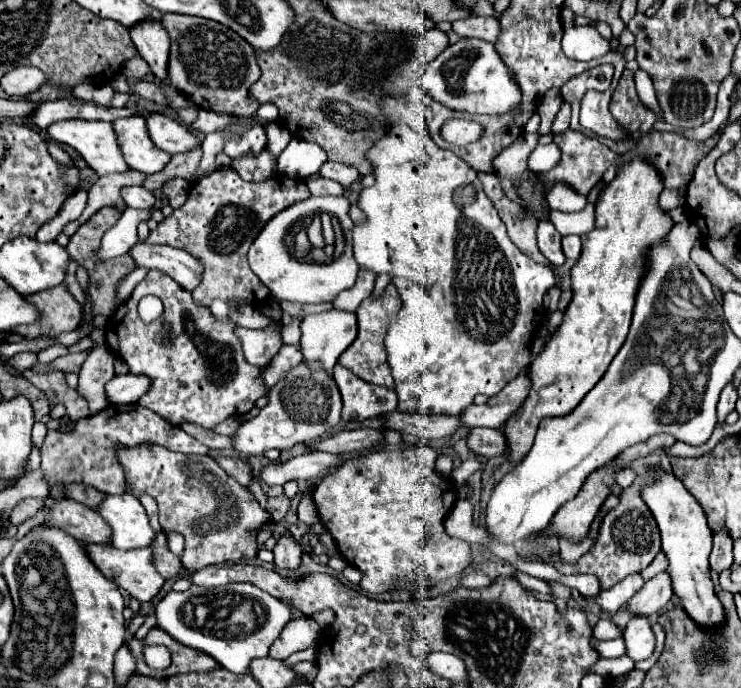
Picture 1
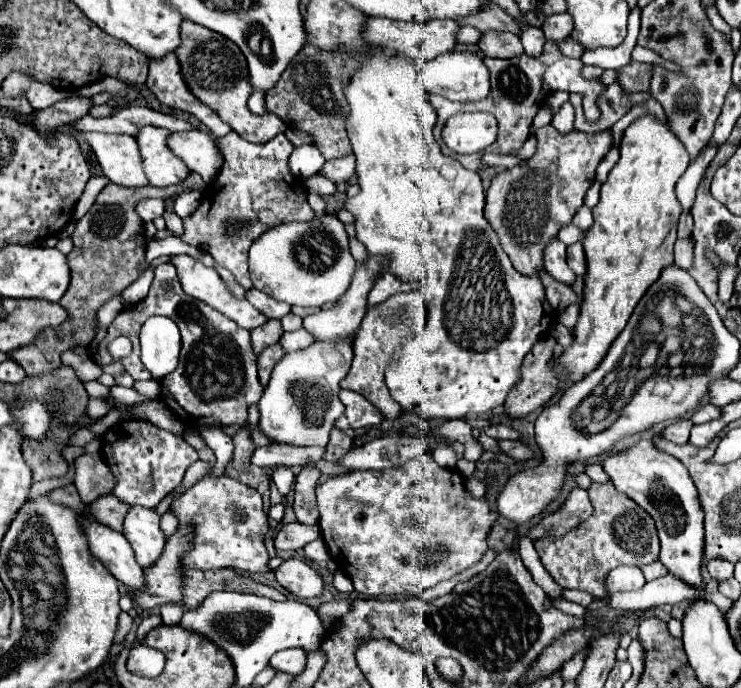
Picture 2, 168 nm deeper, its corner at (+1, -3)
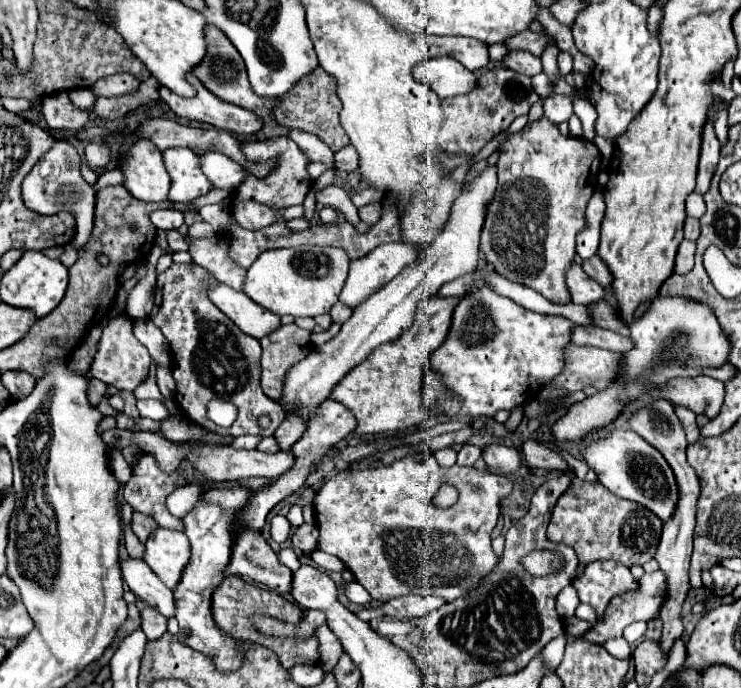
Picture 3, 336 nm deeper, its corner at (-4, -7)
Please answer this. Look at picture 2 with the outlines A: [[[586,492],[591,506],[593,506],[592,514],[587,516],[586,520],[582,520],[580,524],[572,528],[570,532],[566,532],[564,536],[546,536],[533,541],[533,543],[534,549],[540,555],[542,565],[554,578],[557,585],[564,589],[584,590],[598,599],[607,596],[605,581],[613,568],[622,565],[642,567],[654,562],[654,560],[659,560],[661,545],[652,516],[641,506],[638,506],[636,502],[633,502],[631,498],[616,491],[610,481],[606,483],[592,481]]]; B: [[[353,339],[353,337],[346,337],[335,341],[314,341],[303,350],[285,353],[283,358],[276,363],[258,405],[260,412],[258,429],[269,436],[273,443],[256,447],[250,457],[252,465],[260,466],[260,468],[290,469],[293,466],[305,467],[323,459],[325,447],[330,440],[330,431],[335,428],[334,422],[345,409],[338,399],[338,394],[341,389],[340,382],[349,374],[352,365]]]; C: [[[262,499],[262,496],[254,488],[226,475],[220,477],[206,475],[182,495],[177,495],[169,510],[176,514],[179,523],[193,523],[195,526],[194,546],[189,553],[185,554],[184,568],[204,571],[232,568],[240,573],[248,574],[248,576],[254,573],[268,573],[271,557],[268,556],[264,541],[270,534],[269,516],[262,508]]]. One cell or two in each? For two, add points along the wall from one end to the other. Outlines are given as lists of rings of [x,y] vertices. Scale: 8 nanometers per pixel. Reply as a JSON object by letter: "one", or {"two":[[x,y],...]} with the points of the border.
{"A":"one","B":{"two":[[273,443],[299,445],[324,447]]},"C":"one"}

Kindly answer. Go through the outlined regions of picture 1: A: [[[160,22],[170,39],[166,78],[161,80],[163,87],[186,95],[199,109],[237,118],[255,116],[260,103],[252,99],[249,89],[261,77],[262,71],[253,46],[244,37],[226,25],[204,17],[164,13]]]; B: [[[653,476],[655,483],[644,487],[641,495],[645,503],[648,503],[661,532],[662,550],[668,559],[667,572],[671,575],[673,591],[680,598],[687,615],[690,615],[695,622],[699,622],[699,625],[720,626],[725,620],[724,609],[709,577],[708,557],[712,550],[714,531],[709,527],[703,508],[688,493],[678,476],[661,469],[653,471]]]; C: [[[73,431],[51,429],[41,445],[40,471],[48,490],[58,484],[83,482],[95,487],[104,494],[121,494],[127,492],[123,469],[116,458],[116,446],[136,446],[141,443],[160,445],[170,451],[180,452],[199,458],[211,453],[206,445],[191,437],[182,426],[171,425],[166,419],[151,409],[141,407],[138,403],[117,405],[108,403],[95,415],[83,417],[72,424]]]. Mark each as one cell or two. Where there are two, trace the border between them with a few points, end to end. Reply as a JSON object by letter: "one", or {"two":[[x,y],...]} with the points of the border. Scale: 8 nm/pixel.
{"A":"one","B":"one","C":"one"}

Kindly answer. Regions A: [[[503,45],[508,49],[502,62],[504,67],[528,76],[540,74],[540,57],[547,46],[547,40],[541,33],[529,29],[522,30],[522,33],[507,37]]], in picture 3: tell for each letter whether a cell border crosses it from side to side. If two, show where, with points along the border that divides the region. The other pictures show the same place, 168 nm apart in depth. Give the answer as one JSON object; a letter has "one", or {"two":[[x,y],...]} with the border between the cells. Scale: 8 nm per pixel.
{"A":{"two":[[508,51],[511,49],[525,49],[539,57]]}}

